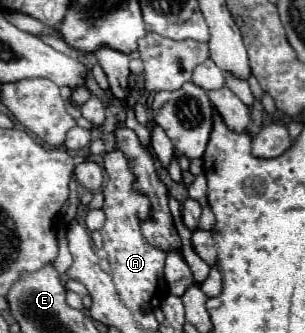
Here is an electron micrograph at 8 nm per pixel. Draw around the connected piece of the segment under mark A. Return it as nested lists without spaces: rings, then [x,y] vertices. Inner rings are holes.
[[[112,150],[104,154],[104,170],[106,170],[106,186],[104,186],[104,212],[106,212],[106,224],[99,230],[101,234],[101,244],[97,245],[92,240],[94,252],[103,244],[104,250],[108,252],[108,262],[112,268],[112,280],[116,286],[116,292],[122,300],[122,304],[132,312],[150,312],[156,310],[162,300],[168,296],[168,286],[164,280],[164,260],[166,252],[160,248],[150,246],[142,232],[140,232],[140,222],[148,220],[150,216],[150,202],[144,194],[136,192],[132,188],[134,174],[128,168],[128,160],[120,150]]]

